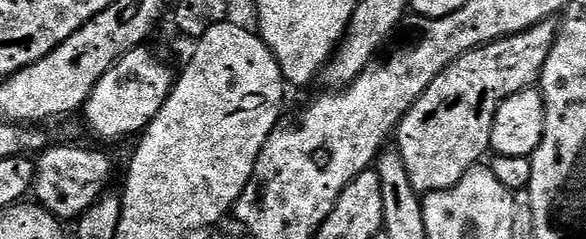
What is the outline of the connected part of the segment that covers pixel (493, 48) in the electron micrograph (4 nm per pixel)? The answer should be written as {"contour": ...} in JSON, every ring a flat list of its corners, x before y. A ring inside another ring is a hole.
{"contour":[[555,18,543,19,538,25,526,29,517,35,486,43,468,51,458,61,454,61,422,93,422,97,414,104,401,119,394,139,400,142,399,162,403,174,408,174,408,183,416,193,430,191,445,191,453,187,458,180,473,167,481,162,484,154,489,154,492,145,492,122,496,111,514,93,527,91,540,78,540,70,546,65,546,57,556,40]]}

